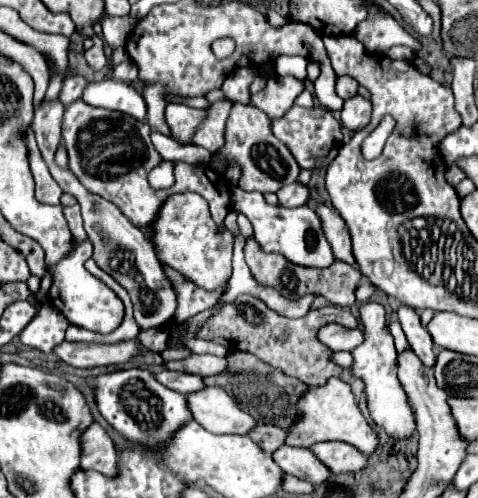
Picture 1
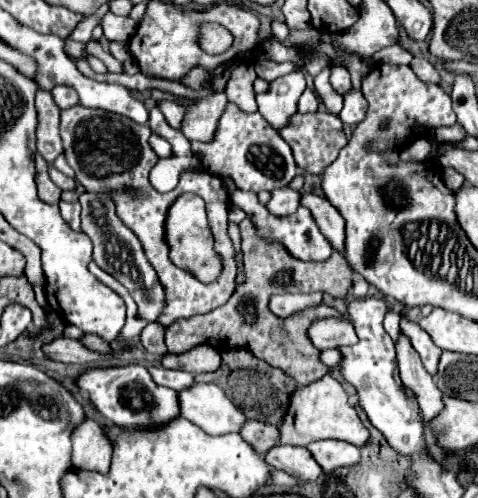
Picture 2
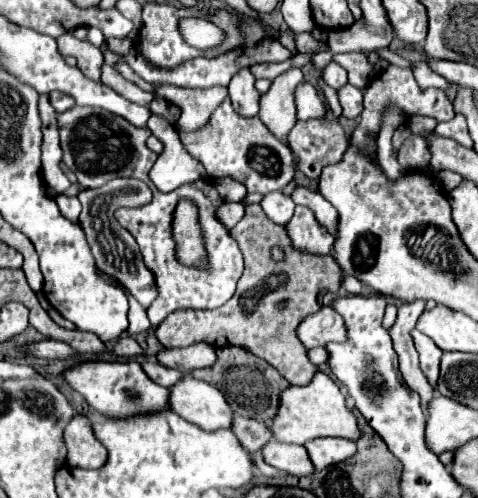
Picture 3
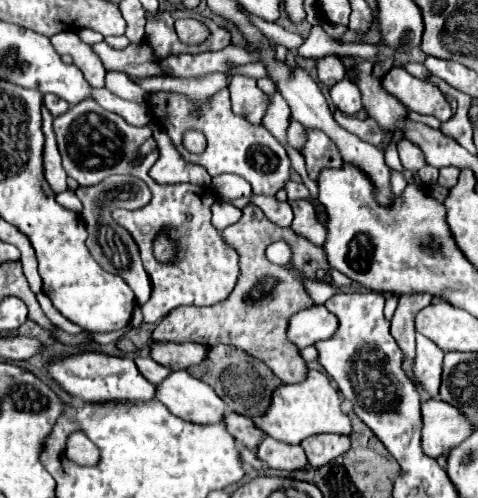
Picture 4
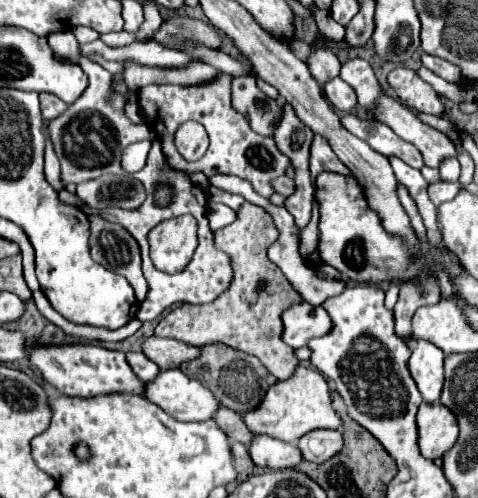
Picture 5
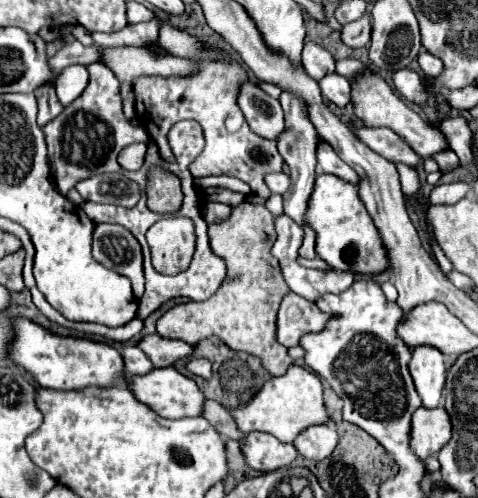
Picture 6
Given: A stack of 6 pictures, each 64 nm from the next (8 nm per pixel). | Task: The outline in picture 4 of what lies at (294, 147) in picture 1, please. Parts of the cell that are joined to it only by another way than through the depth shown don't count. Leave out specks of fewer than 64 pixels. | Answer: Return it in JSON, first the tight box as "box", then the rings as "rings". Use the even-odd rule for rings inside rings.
{"box":[302,130,342,180],"rings":[[[308,130],[308,140],[304,144],[302,156],[306,160],[306,170],[312,180],[318,178],[324,168],[342,168],[342,158],[332,144],[332,140],[320,130]]]}

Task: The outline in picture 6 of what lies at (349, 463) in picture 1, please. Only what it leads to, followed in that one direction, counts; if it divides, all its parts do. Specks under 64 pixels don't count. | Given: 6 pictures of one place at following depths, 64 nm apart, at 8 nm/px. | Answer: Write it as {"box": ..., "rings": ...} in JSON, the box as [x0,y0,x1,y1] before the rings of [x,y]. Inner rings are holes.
{"box":[294,424,338,460],"rings":[[[318,424],[310,426],[304,432],[298,434],[294,440],[294,448],[304,456],[312,460],[324,460],[332,454],[332,450],[338,444],[338,434],[334,424]]]}

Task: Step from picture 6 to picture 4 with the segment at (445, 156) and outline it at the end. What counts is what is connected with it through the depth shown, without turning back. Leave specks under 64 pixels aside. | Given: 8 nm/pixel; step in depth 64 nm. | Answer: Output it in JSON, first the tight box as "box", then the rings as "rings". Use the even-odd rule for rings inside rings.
{"box":[440,166,460,188],"rings":[[[446,166],[446,168],[440,168],[440,186],[446,186],[446,188],[452,188],[458,180],[458,174],[460,170],[456,166]]]}

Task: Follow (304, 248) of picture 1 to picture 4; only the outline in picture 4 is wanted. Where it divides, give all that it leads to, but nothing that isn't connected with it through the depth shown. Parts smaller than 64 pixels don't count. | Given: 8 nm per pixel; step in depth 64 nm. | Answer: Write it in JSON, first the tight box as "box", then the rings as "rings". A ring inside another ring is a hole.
{"box":[290,200,324,246],"rings":[[[290,200],[290,206],[294,210],[292,230],[296,234],[306,236],[312,244],[322,246],[324,244],[324,226],[316,220],[314,206],[308,200]]]}

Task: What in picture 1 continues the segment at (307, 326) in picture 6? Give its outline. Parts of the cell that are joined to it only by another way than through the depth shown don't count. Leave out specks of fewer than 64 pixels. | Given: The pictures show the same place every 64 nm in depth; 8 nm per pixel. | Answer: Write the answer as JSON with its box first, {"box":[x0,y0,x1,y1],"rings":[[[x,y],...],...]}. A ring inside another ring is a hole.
{"box":[316,322,364,352],"rings":[[[334,322],[322,326],[316,336],[326,348],[330,348],[334,352],[336,350],[352,350],[364,340],[360,328],[344,328],[344,326],[334,324]]]}

